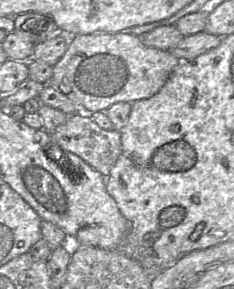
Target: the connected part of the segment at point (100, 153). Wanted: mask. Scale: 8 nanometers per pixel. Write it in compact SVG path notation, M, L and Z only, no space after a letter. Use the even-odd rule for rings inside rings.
M77 112L68 115L67 120L52 133L52 142L63 151L76 154L87 164L107 177L122 153L121 133L117 130L105 130L91 118L91 114Z

